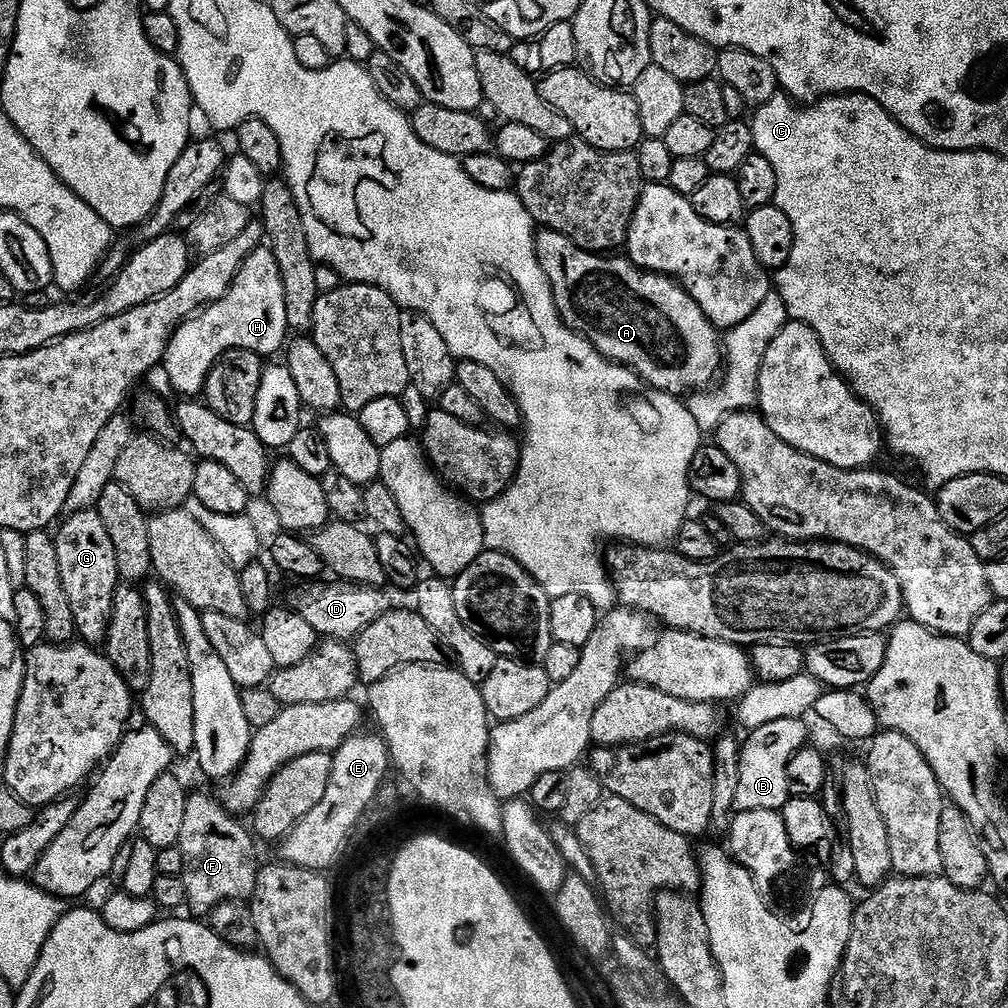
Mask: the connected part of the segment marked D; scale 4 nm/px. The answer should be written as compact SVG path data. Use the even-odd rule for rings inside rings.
M308 582L292 596L291 607L310 626L314 626L317 637L327 638L332 642L352 642L382 614L390 611L387 591L379 588L368 588L365 584L350 584L347 582Z

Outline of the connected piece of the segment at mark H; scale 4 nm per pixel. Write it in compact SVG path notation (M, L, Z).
M261 246L254 250L254 254L250 254L250 258L246 258L242 270L238 270L238 278L234 278L230 290L221 300L209 304L176 329L162 361L162 372L168 375L169 386L180 395L180 398L196 398L203 393L210 370L216 365L218 358L222 358L222 354L237 348L257 352L260 357L269 358L268 356L274 355L279 348L281 351L285 347L289 336L282 274L278 274L278 262L274 262L272 251L267 246Z

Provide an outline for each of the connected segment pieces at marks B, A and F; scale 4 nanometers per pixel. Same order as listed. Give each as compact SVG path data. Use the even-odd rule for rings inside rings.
M781 718L767 726L758 726L747 733L740 750L738 794L734 797L736 812L746 810L774 810L779 812L790 799L786 786L786 766L798 750L809 743L808 728L804 720Z
M540 228L536 234L536 257L542 266L542 274L546 274L546 278L552 287L552 297L556 303L556 309L561 318L564 319L564 325L571 332L577 332L579 336L585 338L596 347L600 353L608 360L613 360L615 364L622 365L632 372L637 372L640 379L648 385L649 388L657 388L660 392L665 392L671 396L687 397L691 393L699 393L701 390L707 389L712 379L717 379L718 373L722 368L722 336L706 316L702 314L702 310L692 298L690 294L684 291L683 286L676 281L669 279L668 276L660 276L657 272L646 272L643 268L637 268L631 260L621 258L619 260L616 254L597 254L595 252L587 252L578 246L574 246L574 242L570 242L570 238L566 238L562 234L558 234L549 228Z
M189 795L186 802L186 822L182 822L179 848L184 859L184 875L186 886L186 908L193 917L204 918L213 912L222 902L231 900L251 901L254 894L256 879L262 867L262 860L256 857L256 844L253 833L248 832L239 824L233 813L225 812L223 805L217 799L208 796Z

